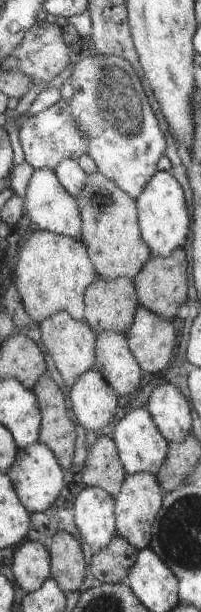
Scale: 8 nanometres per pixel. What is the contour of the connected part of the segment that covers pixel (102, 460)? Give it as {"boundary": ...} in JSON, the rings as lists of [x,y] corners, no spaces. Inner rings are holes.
{"boundary":[[[102,436],[90,446],[83,466],[82,481],[85,486],[100,488],[114,497],[119,494],[125,475],[112,438]]]}

